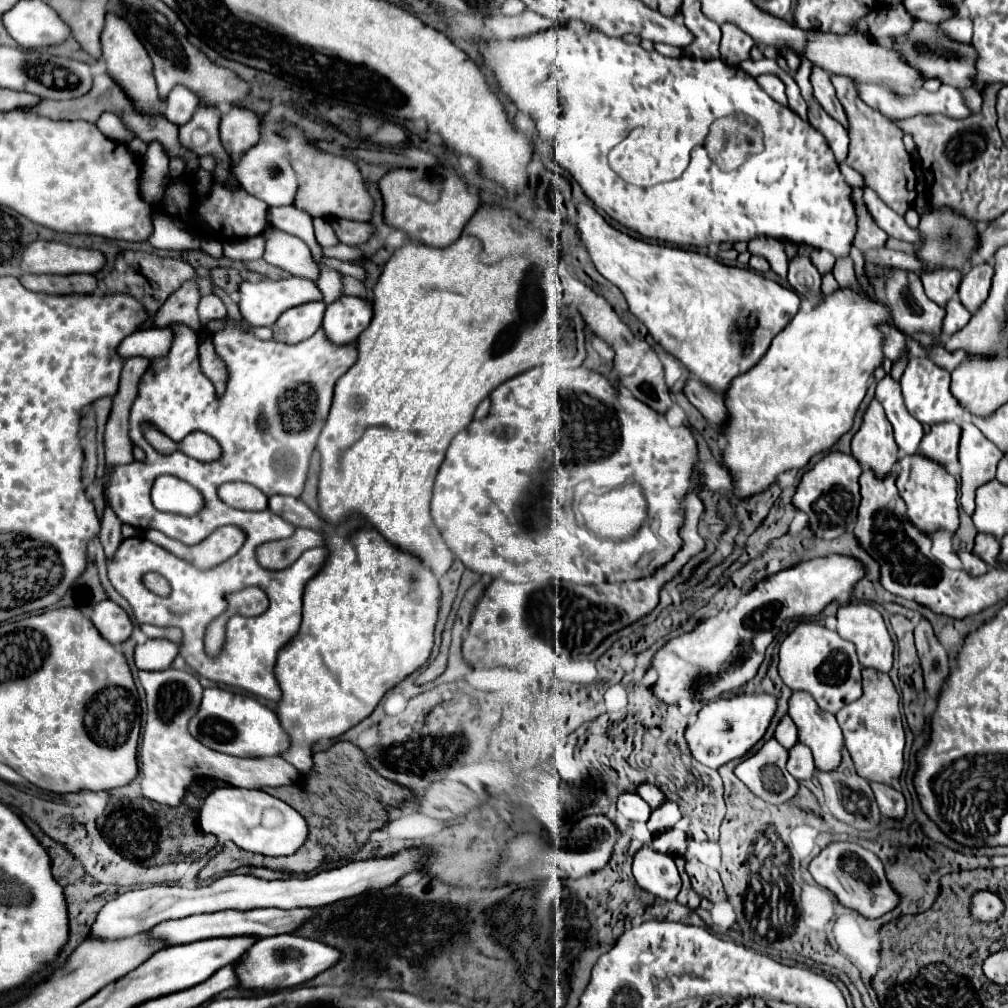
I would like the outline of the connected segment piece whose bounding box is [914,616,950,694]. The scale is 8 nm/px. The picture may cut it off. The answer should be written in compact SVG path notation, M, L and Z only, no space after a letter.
M924 616L916 622L914 638L916 638L918 656L920 656L922 670L924 670L924 684L926 688L932 688L930 690L932 694L938 694L950 672L948 652L940 646L930 622Z

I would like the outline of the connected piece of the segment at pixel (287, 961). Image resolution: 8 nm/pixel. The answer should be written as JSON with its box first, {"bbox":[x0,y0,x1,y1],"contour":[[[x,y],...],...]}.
{"bbox":[234,934,340,992],"contour":[[[280,934],[280,936],[256,940],[234,964],[234,972],[238,978],[240,990],[276,992],[276,990],[306,984],[308,980],[312,980],[312,976],[318,976],[320,972],[328,970],[338,958],[340,958],[340,952],[328,944],[308,940],[296,934]]]}

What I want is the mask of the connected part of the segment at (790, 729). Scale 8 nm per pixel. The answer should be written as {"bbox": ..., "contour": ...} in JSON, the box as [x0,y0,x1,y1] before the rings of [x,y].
{"bbox":[776,714,798,750],"contour":[[[786,714],[780,722],[778,722],[778,726],[776,726],[776,740],[788,750],[788,748],[792,748],[796,742],[798,742],[798,734],[796,734],[796,728],[794,728],[794,722],[790,720],[790,716]]]}

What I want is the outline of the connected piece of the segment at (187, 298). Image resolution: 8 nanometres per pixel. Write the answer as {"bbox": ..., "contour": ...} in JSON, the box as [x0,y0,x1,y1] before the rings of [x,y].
{"bbox":[152,280,200,332],"contour":[[[196,280],[182,284],[182,288],[178,288],[174,294],[170,294],[168,300],[162,304],[162,308],[158,308],[158,312],[152,318],[152,326],[166,328],[168,324],[182,322],[182,324],[188,324],[190,328],[194,328],[196,332],[200,332],[198,314],[196,314],[198,300],[200,300],[200,294],[198,294]]]}

